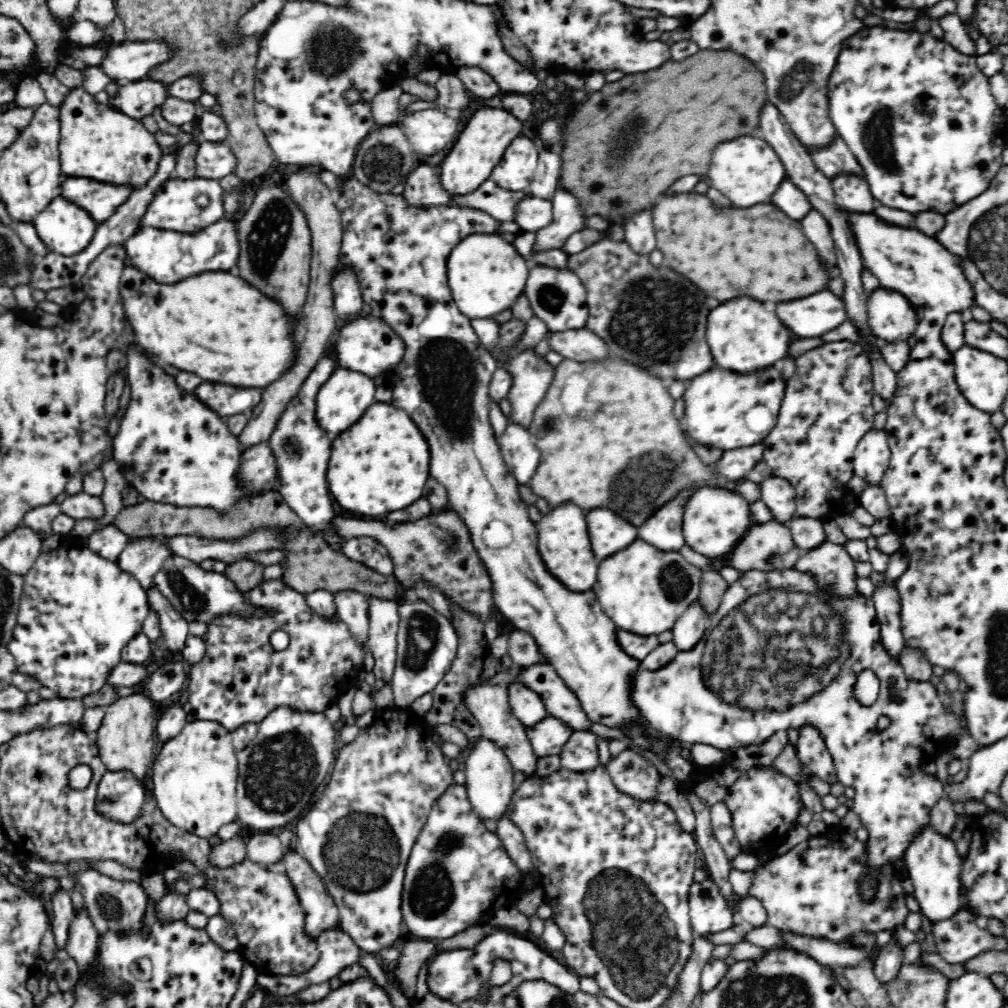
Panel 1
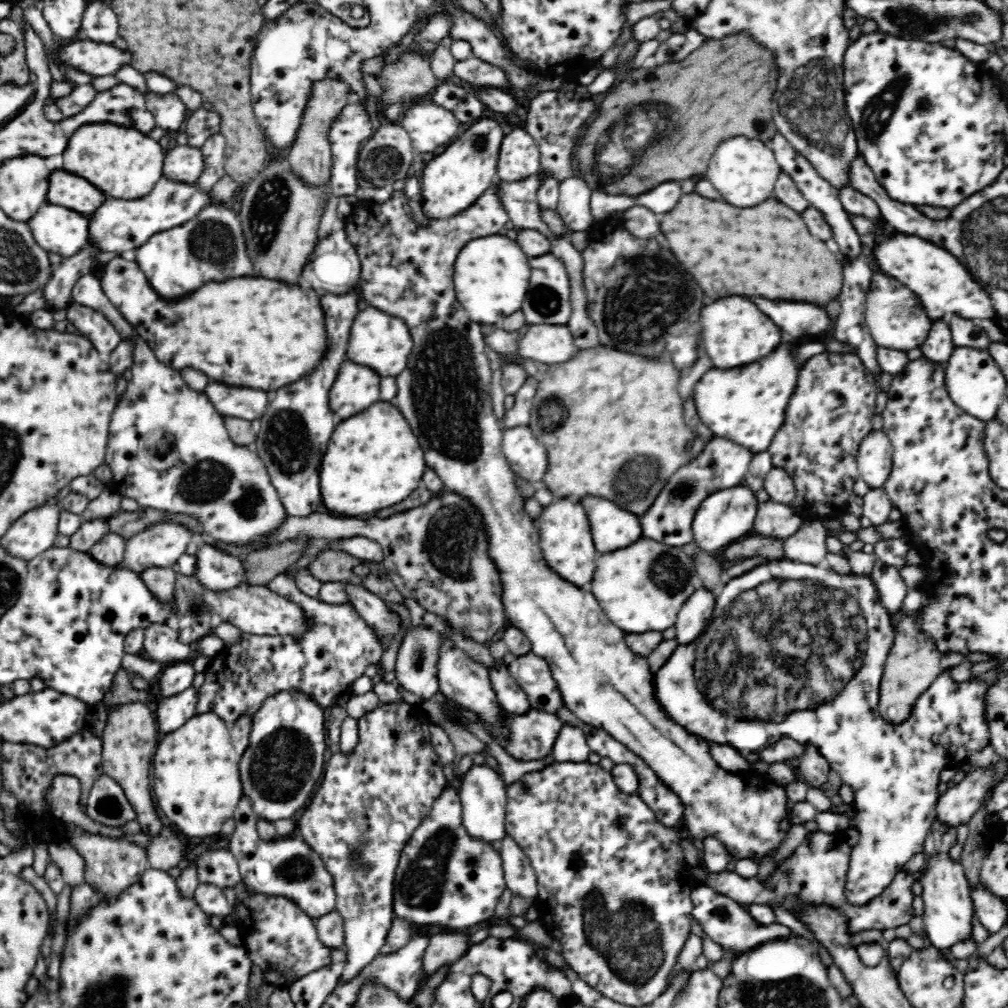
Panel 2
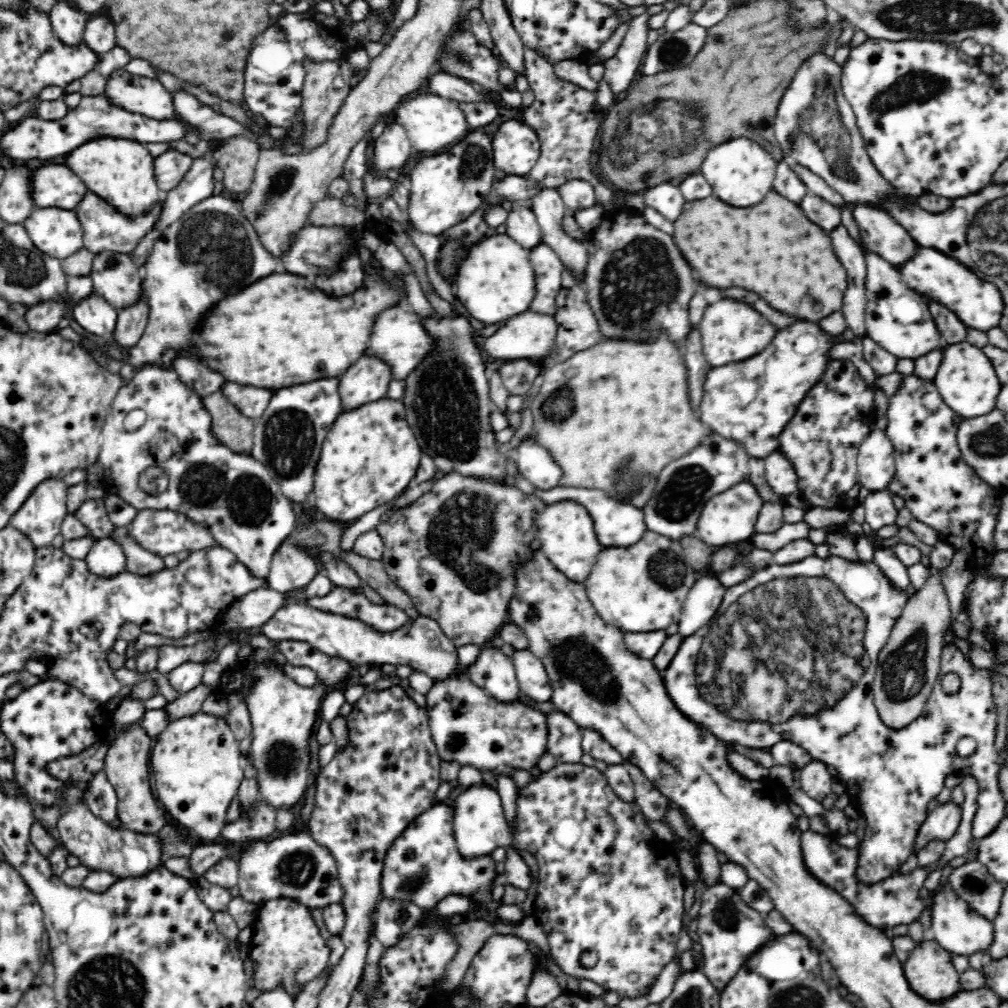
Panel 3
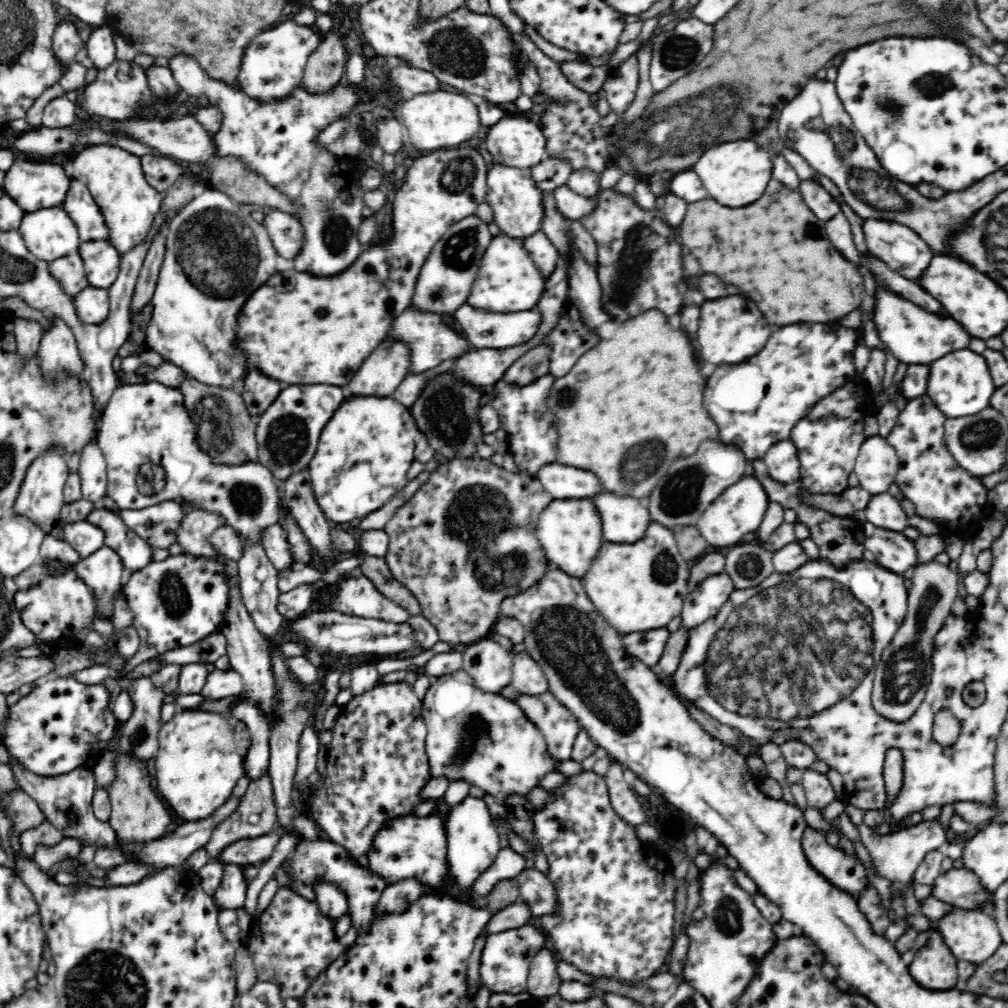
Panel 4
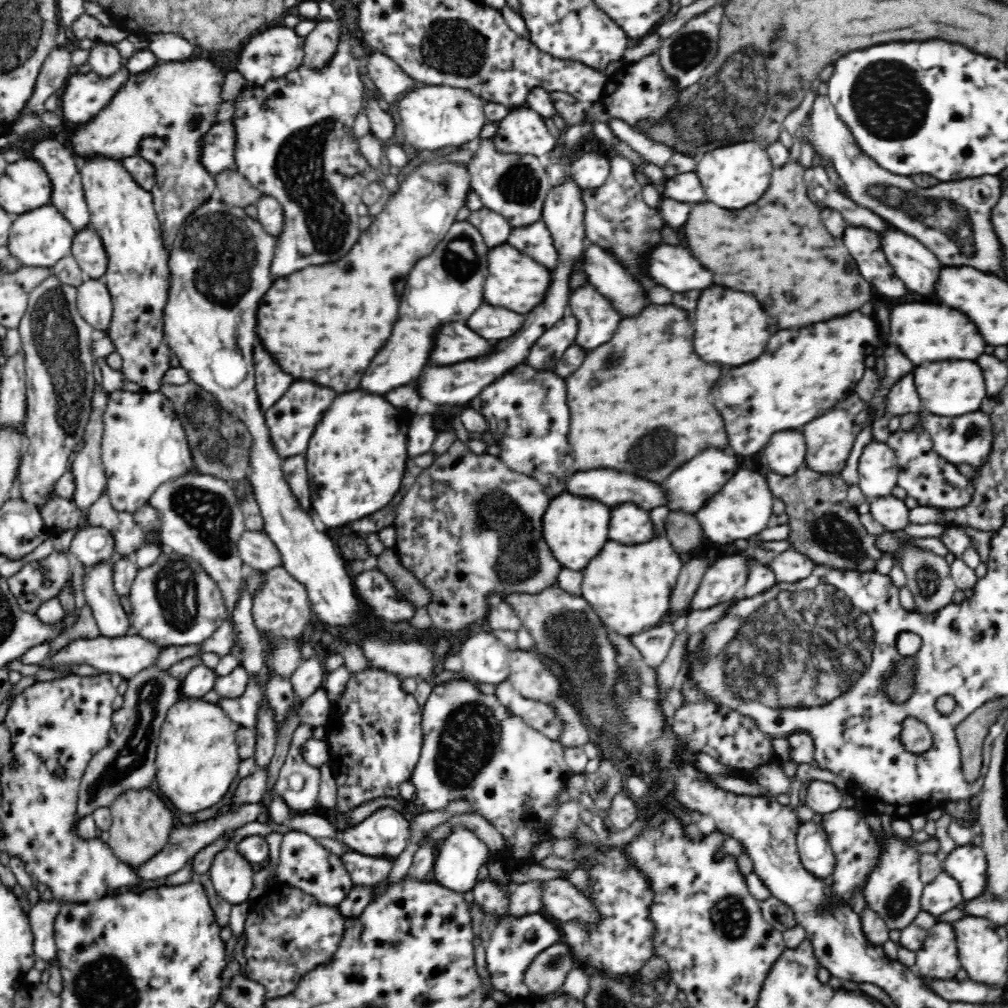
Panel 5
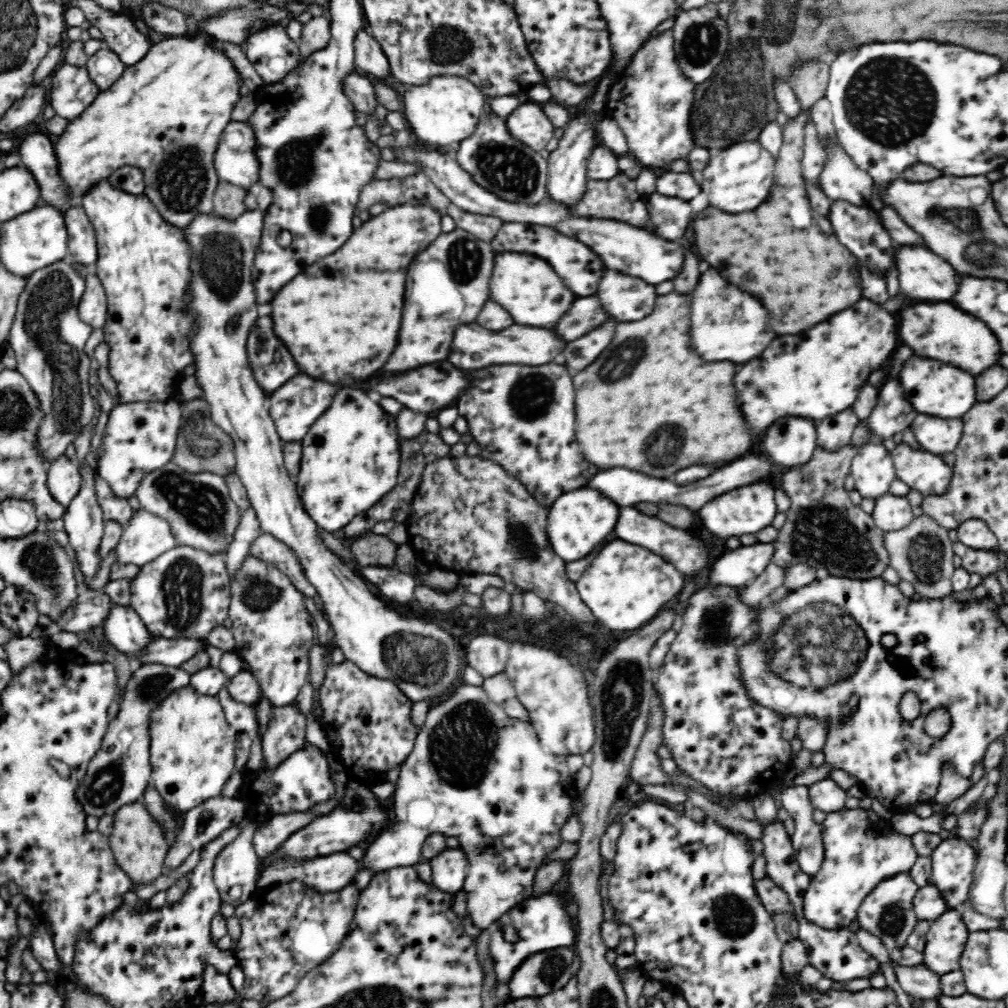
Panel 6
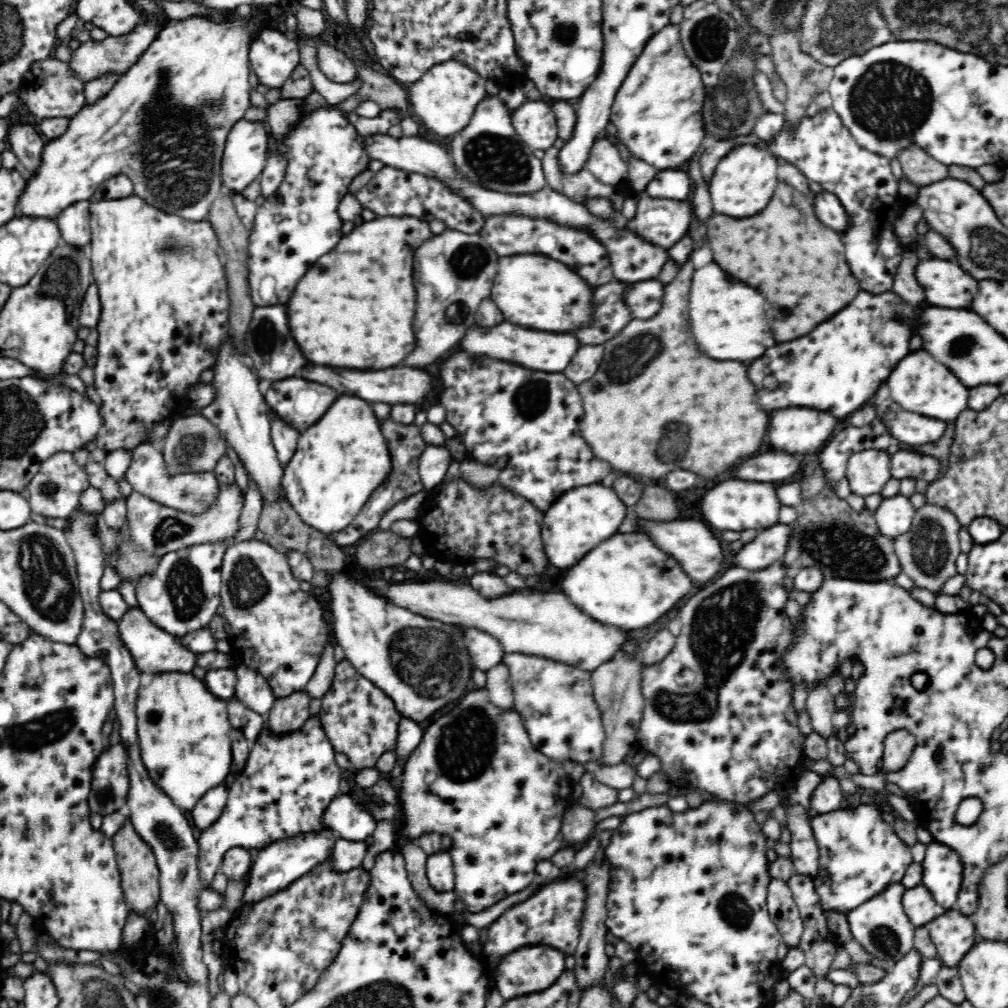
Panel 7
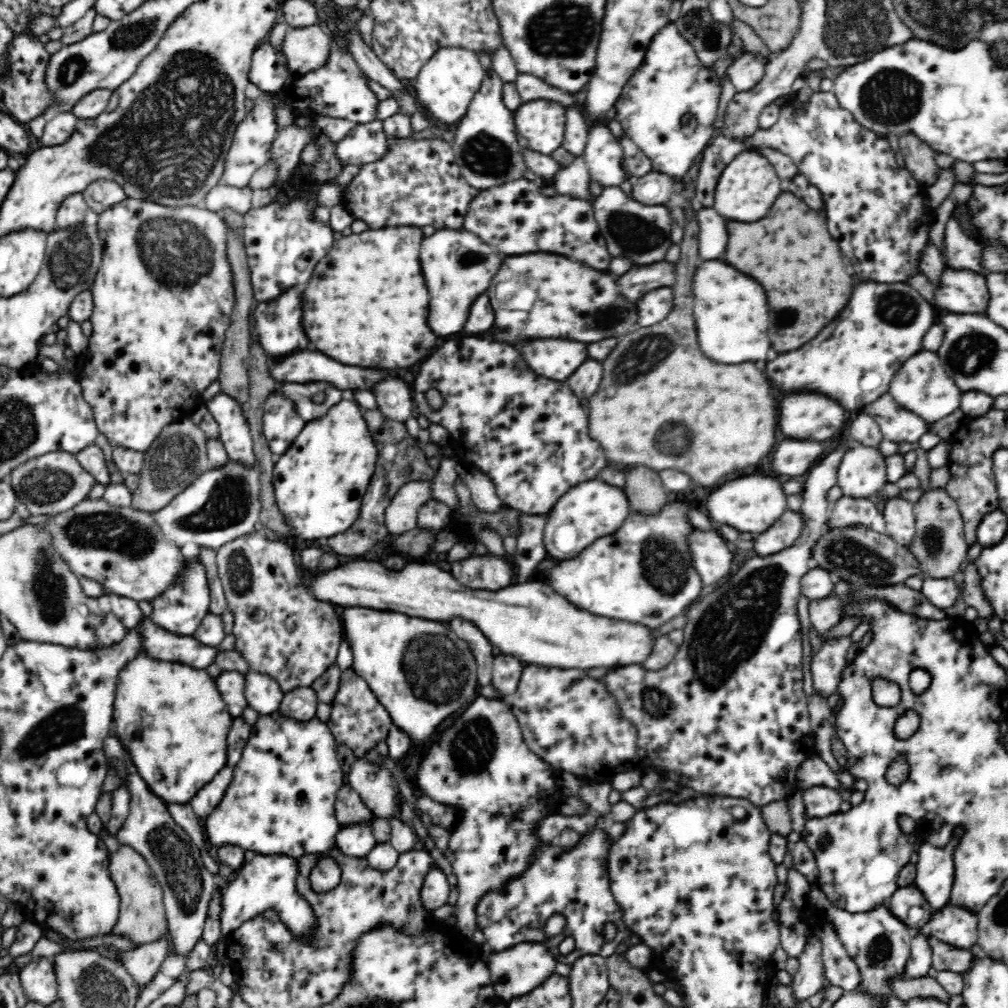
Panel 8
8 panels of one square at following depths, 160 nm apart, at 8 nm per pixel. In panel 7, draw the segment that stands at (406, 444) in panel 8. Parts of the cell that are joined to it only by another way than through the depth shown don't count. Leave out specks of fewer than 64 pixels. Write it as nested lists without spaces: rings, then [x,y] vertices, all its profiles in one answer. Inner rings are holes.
[[[390,417],[378,419],[378,425],[380,425],[380,431],[382,431],[382,435],[386,437],[386,443],[388,443],[392,468],[390,468],[386,480],[370,494],[365,506],[362,506],[361,512],[353,518],[353,521],[344,530],[333,535],[332,539],[341,548],[358,544],[362,538],[378,531],[380,520],[395,504],[426,489],[419,475],[419,460],[427,447],[420,435],[420,426],[416,426],[414,423],[405,425],[392,420]]]

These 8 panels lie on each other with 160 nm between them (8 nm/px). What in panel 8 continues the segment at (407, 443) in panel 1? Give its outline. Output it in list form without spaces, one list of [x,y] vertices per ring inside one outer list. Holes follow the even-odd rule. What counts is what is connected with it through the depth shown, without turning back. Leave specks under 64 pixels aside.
[[[342,399],[324,416],[307,422],[288,450],[276,457],[272,486],[276,505],[284,514],[284,523],[292,531],[290,538],[321,541],[322,538],[327,539],[348,530],[358,518],[378,456],[376,445],[370,437],[370,430],[366,428],[366,421],[360,410],[362,408],[358,403]]]

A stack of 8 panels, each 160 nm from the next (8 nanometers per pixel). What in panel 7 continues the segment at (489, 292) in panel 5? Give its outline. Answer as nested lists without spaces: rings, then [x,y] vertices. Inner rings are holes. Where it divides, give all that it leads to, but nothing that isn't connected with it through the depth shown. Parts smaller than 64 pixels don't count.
[[[538,254],[499,257],[498,276],[494,278],[492,300],[512,324],[546,332],[578,332],[592,322],[594,290],[566,264]]]

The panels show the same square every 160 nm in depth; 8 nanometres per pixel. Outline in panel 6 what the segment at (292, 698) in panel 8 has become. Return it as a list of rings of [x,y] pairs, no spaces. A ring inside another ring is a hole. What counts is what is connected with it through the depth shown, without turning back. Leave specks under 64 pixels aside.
[[[295,701],[282,707],[272,706],[270,713],[270,721],[263,730],[261,745],[263,762],[267,764],[267,768],[276,768],[286,756],[302,748],[307,716],[295,706]]]

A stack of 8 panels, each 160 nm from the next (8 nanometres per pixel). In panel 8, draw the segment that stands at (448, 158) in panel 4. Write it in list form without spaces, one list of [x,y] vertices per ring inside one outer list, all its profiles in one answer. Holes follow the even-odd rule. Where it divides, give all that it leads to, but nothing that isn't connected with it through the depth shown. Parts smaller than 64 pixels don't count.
[[[395,226],[351,233],[334,244],[330,254],[314,267],[310,282],[304,289],[304,330],[316,350],[350,366],[406,368],[428,356],[438,346],[438,338],[428,326],[430,294],[420,268],[422,240],[424,236],[420,227]]]

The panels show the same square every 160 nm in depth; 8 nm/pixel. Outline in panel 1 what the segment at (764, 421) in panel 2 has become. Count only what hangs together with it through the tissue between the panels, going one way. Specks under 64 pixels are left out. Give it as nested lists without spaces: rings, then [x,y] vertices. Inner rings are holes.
[[[772,366],[754,374],[708,370],[706,374],[692,378],[684,394],[687,438],[716,446],[720,450],[732,450],[764,442],[777,423],[786,385],[788,381],[784,382],[780,370]]]

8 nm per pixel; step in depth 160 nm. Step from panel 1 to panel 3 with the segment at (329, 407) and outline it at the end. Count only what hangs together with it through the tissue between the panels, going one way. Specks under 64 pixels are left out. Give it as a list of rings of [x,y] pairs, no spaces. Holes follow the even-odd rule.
[[[375,354],[362,356],[340,378],[340,396],[344,410],[358,408],[366,402],[374,402],[387,396],[392,374],[390,366]]]

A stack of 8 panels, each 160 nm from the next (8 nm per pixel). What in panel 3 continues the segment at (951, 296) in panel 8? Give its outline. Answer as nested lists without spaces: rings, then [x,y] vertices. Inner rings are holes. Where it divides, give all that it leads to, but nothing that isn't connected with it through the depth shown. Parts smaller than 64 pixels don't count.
[[[854,205],[851,211],[860,226],[861,242],[865,248],[870,248],[870,252],[882,257],[898,270],[900,264],[914,258],[914,238],[890,214],[886,214],[886,210]]]

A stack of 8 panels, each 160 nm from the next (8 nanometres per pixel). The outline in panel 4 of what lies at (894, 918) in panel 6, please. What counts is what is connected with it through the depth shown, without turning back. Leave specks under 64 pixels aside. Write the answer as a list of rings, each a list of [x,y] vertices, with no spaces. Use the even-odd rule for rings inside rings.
[[[938,819],[932,821],[920,821],[917,825],[900,829],[895,833],[879,833],[876,828],[862,823],[857,826],[863,845],[867,848],[874,864],[877,878],[886,878],[890,882],[891,902],[896,897],[901,897],[903,901],[906,892],[914,884],[916,870],[920,866],[923,858],[939,846],[946,842],[946,831],[942,829]]]

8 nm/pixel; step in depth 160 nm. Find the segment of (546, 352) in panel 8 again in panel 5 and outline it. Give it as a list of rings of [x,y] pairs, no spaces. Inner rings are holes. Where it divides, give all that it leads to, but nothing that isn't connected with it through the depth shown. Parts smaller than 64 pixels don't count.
[[[450,322],[442,326],[442,330],[436,334],[436,348],[430,356],[432,364],[454,364],[472,360],[478,356],[486,356],[498,350],[496,344],[492,344],[486,338],[480,338],[462,322]]]

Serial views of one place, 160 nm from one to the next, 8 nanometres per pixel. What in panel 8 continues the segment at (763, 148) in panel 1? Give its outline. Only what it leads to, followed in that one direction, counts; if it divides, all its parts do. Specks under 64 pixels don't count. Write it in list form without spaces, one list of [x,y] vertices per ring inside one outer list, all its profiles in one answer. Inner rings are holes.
[[[744,150],[737,154],[722,172],[716,194],[714,194],[716,196],[714,208],[724,218],[740,220],[740,222],[756,222],[758,218],[764,218],[768,214],[770,206],[776,202],[778,194],[782,193],[780,180],[768,159],[754,150]]]

